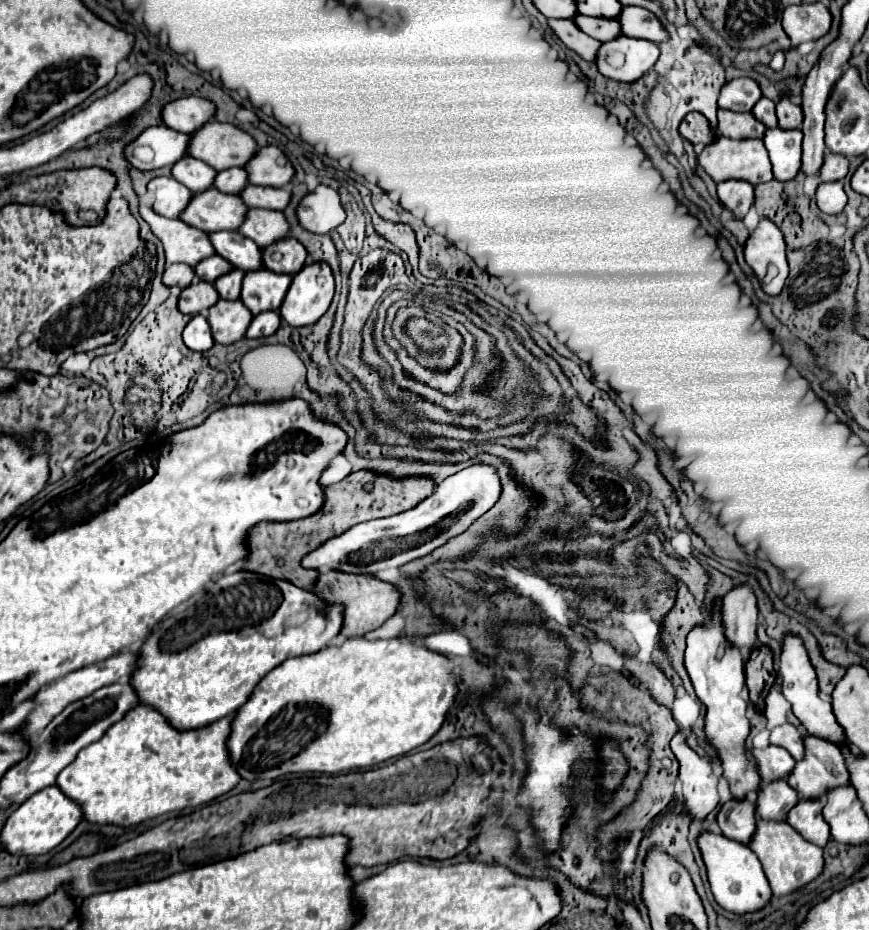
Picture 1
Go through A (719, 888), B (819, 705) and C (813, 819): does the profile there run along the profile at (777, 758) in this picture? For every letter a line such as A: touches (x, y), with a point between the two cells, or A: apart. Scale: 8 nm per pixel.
A: apart
B: apart
C: apart

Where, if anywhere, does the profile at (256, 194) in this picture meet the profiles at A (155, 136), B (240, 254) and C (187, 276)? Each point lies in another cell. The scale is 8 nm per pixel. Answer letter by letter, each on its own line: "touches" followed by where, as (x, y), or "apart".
A: apart
B: apart
C: apart

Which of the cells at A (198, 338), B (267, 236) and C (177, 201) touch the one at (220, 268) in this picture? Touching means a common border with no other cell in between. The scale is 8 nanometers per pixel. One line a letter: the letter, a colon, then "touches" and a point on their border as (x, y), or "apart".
A: apart
B: apart
C: apart

